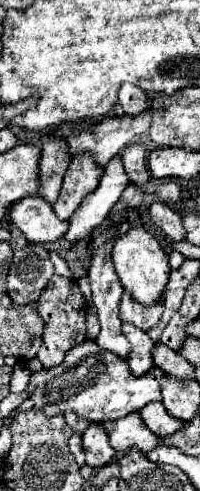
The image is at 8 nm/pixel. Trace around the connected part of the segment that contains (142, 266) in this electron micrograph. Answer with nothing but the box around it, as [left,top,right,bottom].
[113,227,171,307]

